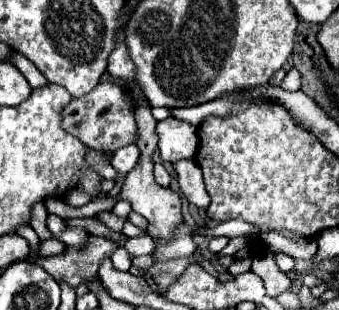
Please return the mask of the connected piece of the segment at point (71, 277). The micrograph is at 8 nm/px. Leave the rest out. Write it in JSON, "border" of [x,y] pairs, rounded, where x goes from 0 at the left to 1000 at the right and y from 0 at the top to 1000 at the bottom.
{"border":[[[274,765],[251,803],[198,803],[186,823],[168,829],[127,829],[103,842],[121,855],[145,887],[156,887],[168,906],[192,906],[209,926],[227,926],[233,913],[251,913],[263,900],[286,894],[292,848],[310,823],[327,823],[345,803],[345,790],[304,765]]]}

